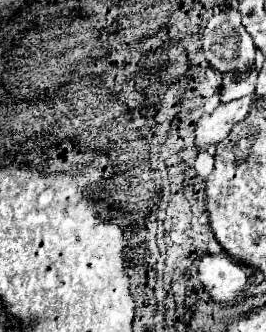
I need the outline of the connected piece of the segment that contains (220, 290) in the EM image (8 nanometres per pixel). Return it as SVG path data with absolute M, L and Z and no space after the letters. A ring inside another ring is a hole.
M226 253L202 255L198 277L210 297L222 303L236 303L238 293L244 291L248 281L248 273L242 269L242 263L234 261Z

